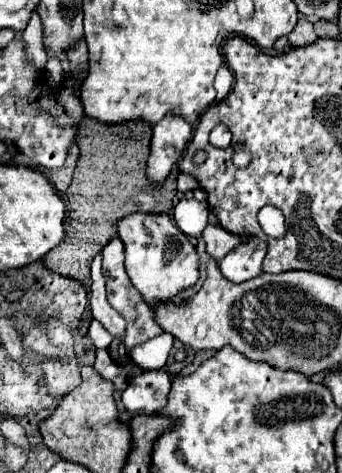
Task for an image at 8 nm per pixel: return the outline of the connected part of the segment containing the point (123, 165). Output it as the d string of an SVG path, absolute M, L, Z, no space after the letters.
M87 116L81 118L77 146L79 160L73 172L73 180L61 198L65 202L65 240L43 256L45 268L79 280L83 286L91 286L89 266L91 260L103 250L103 246L117 236L117 222L133 212L169 214L173 210L173 198L177 194L177 168L159 188L147 184L145 166L149 156L151 128L145 122L131 122L119 126L99 124Z

